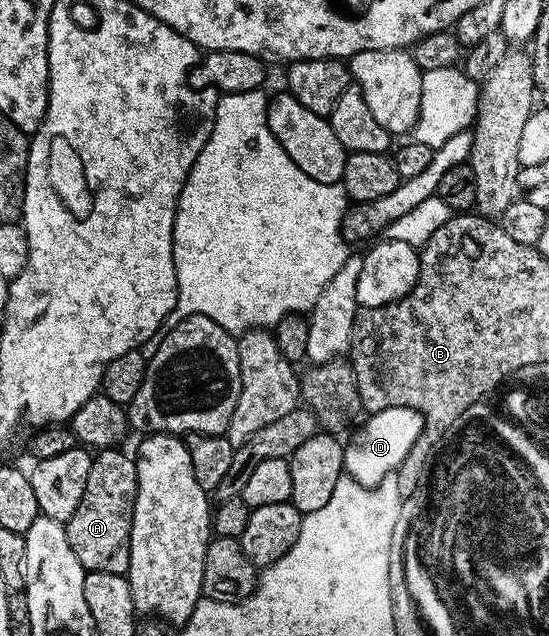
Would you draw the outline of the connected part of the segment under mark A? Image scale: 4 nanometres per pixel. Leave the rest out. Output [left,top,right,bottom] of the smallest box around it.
[65,447,138,576]

